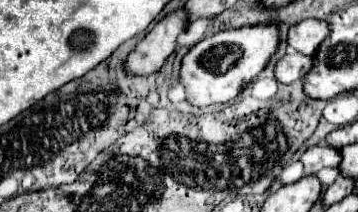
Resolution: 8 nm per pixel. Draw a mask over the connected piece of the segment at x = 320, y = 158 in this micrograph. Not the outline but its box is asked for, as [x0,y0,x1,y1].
[300,146,340,176]

